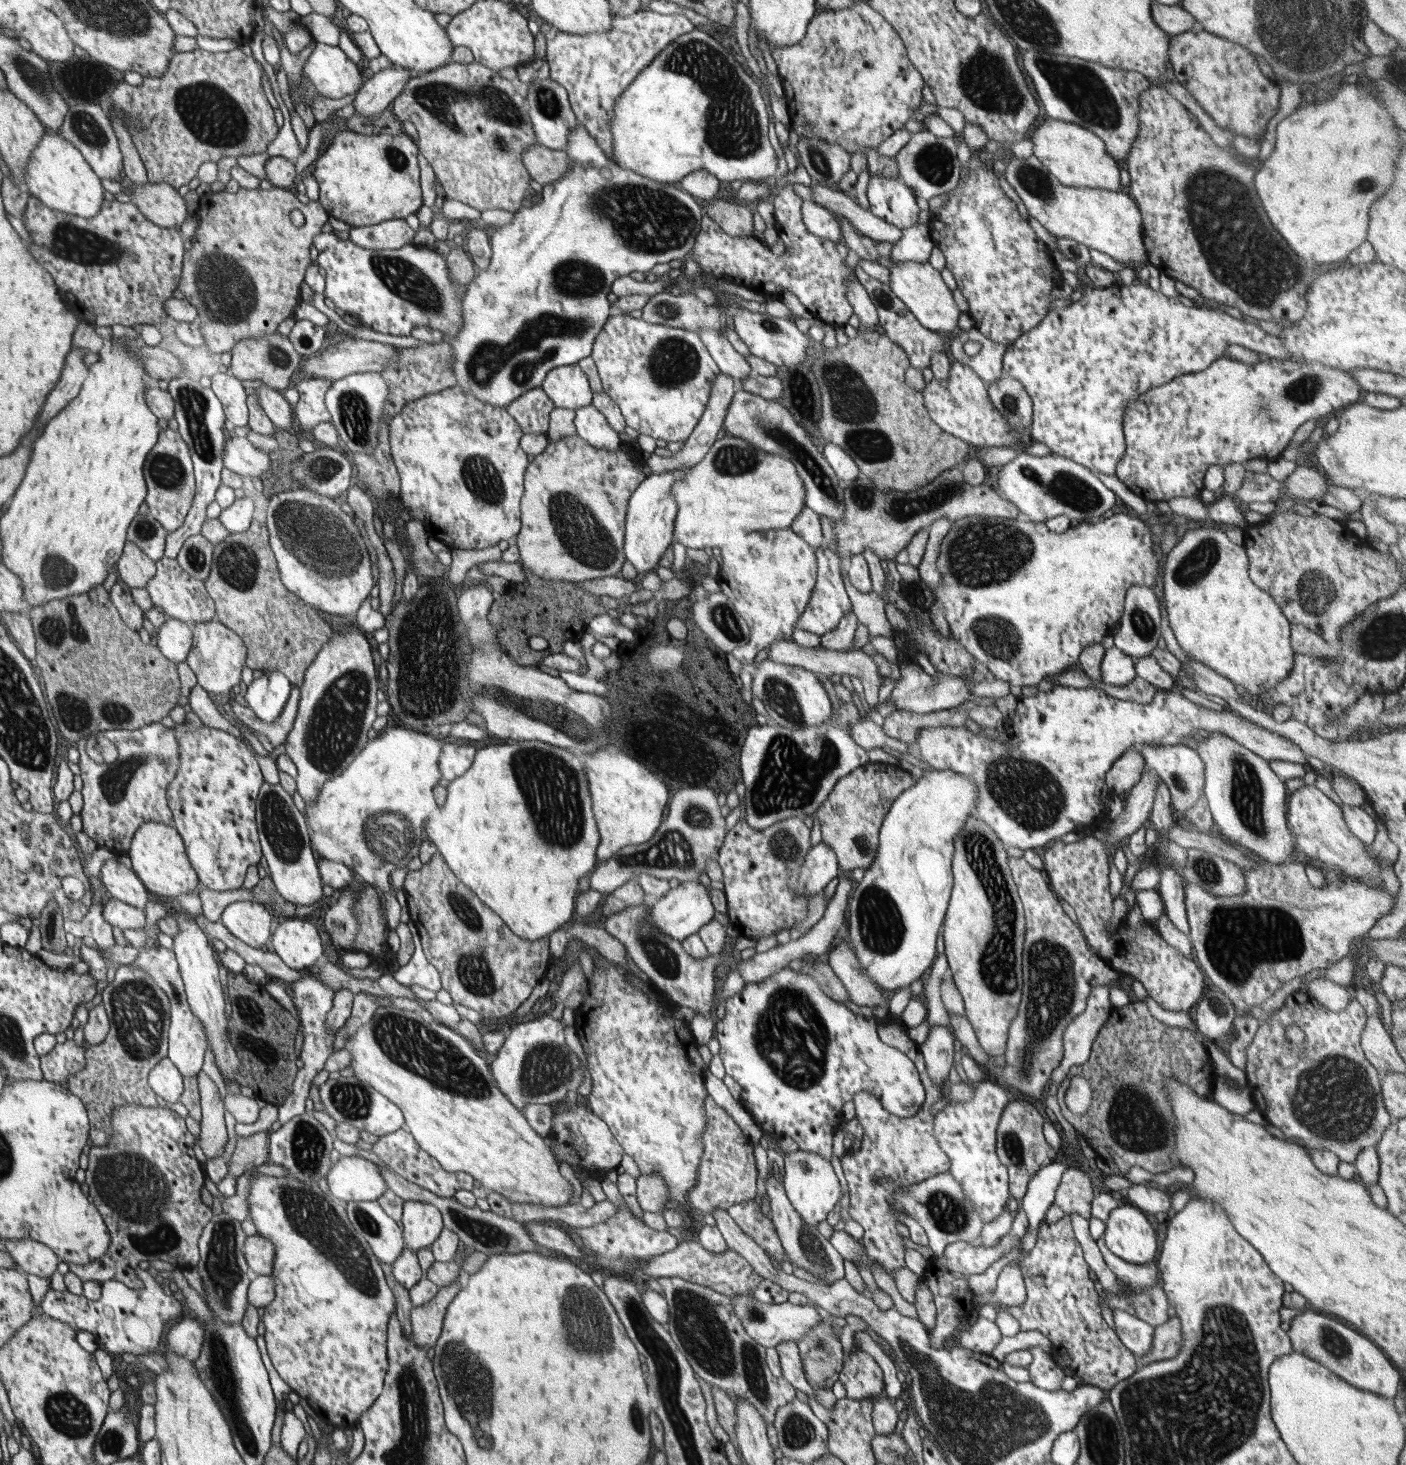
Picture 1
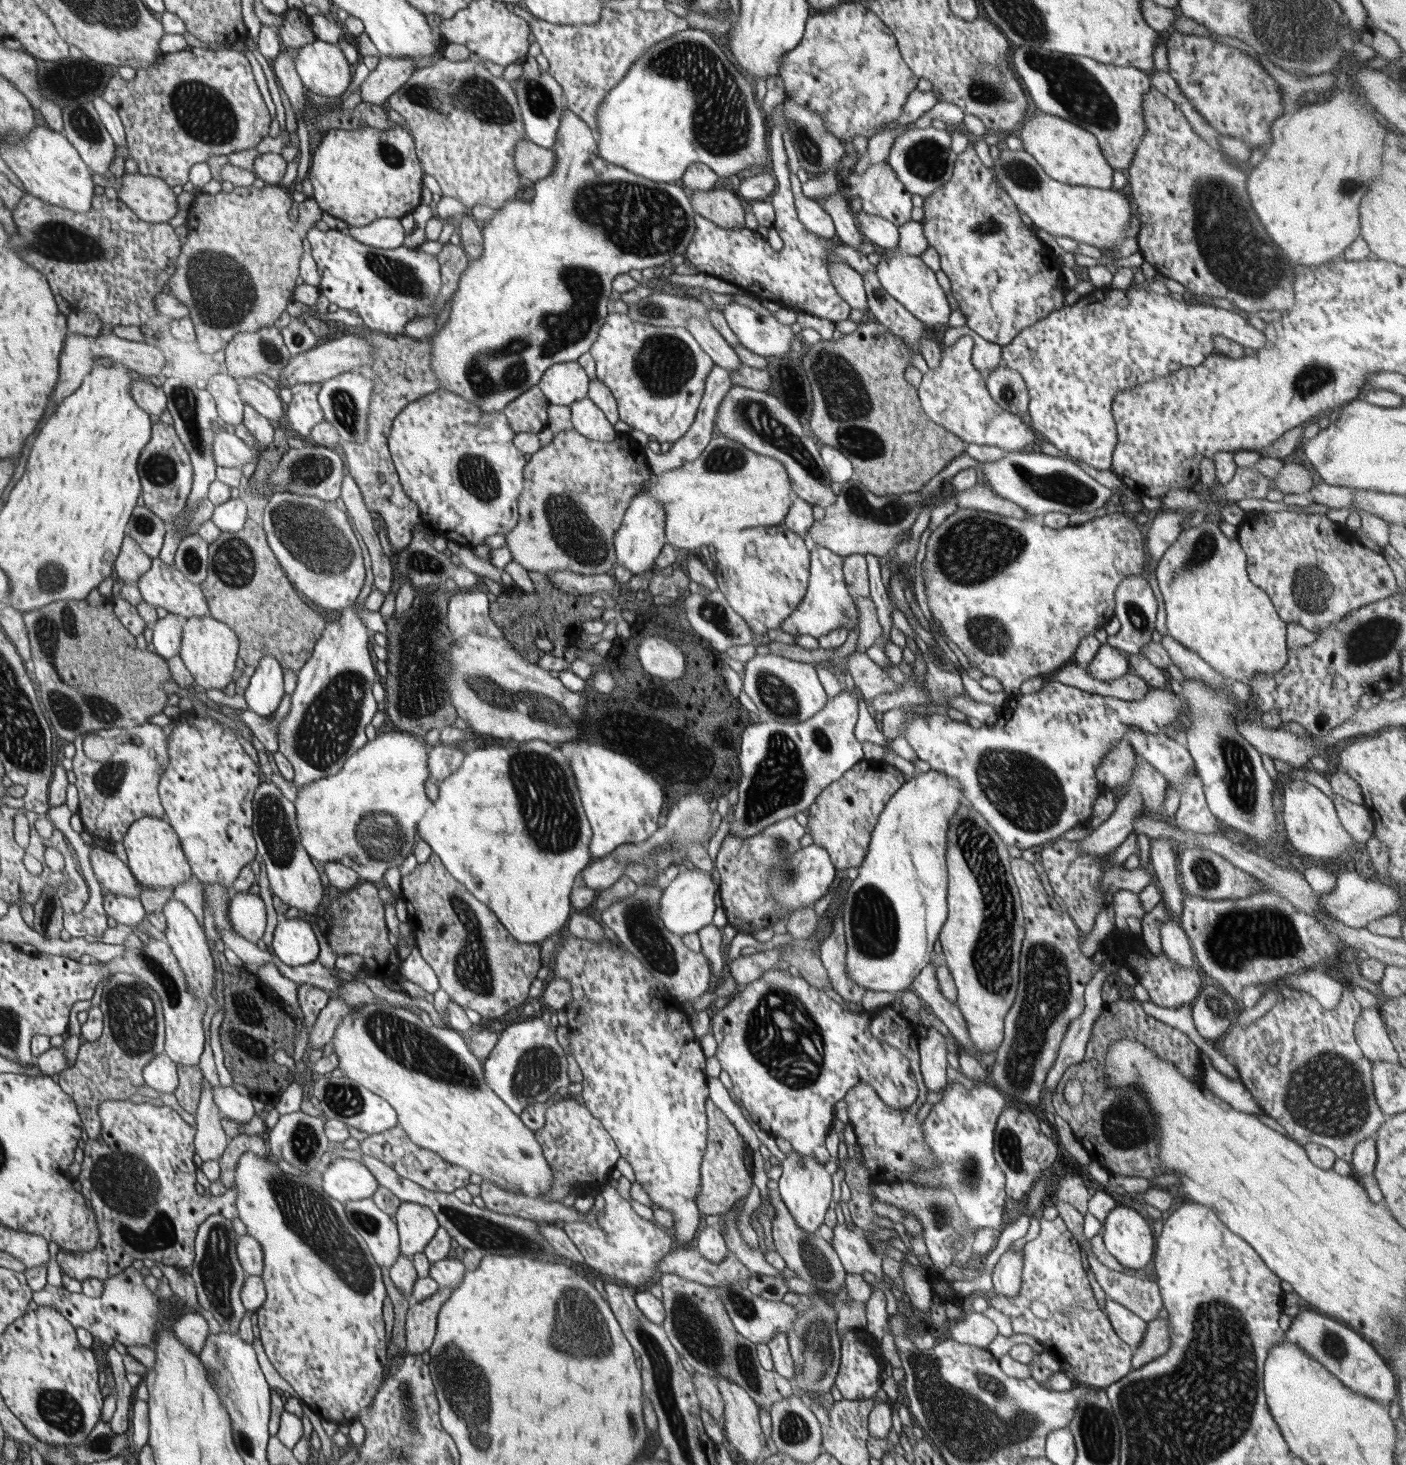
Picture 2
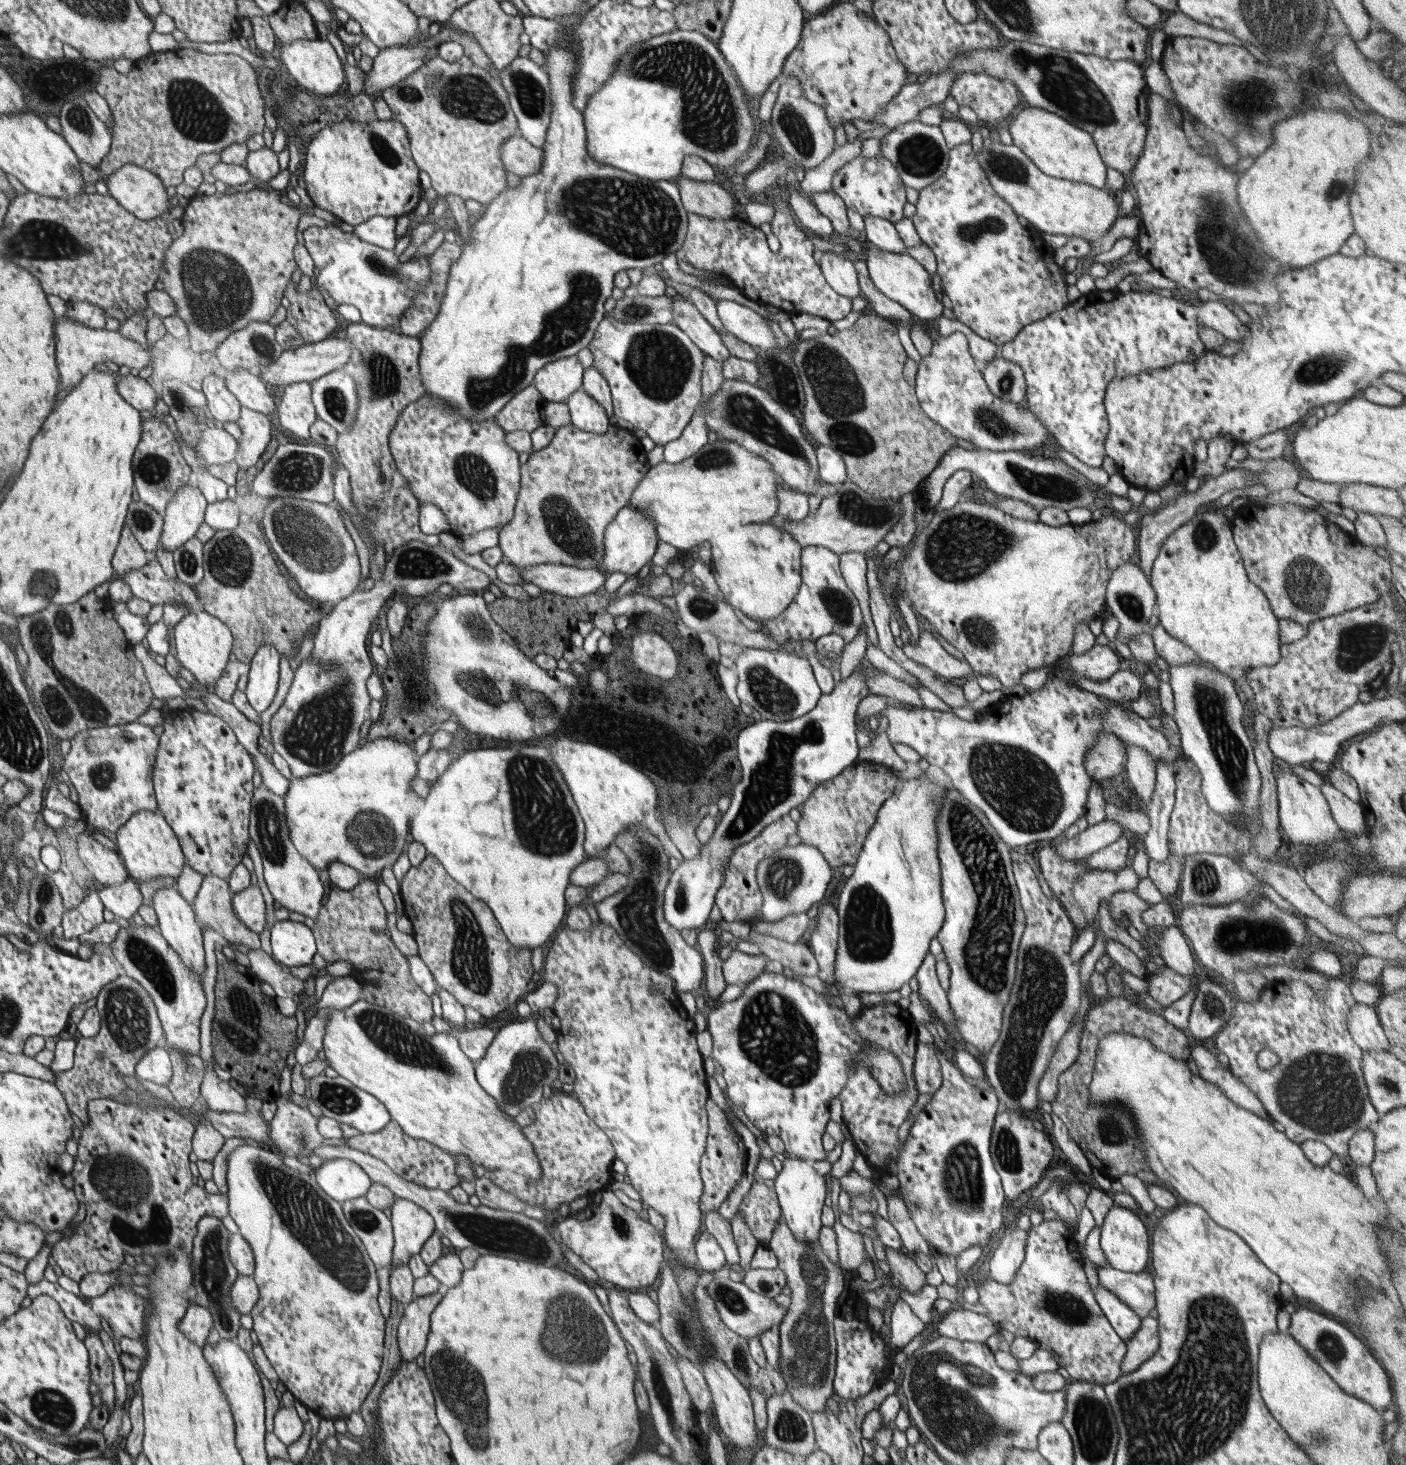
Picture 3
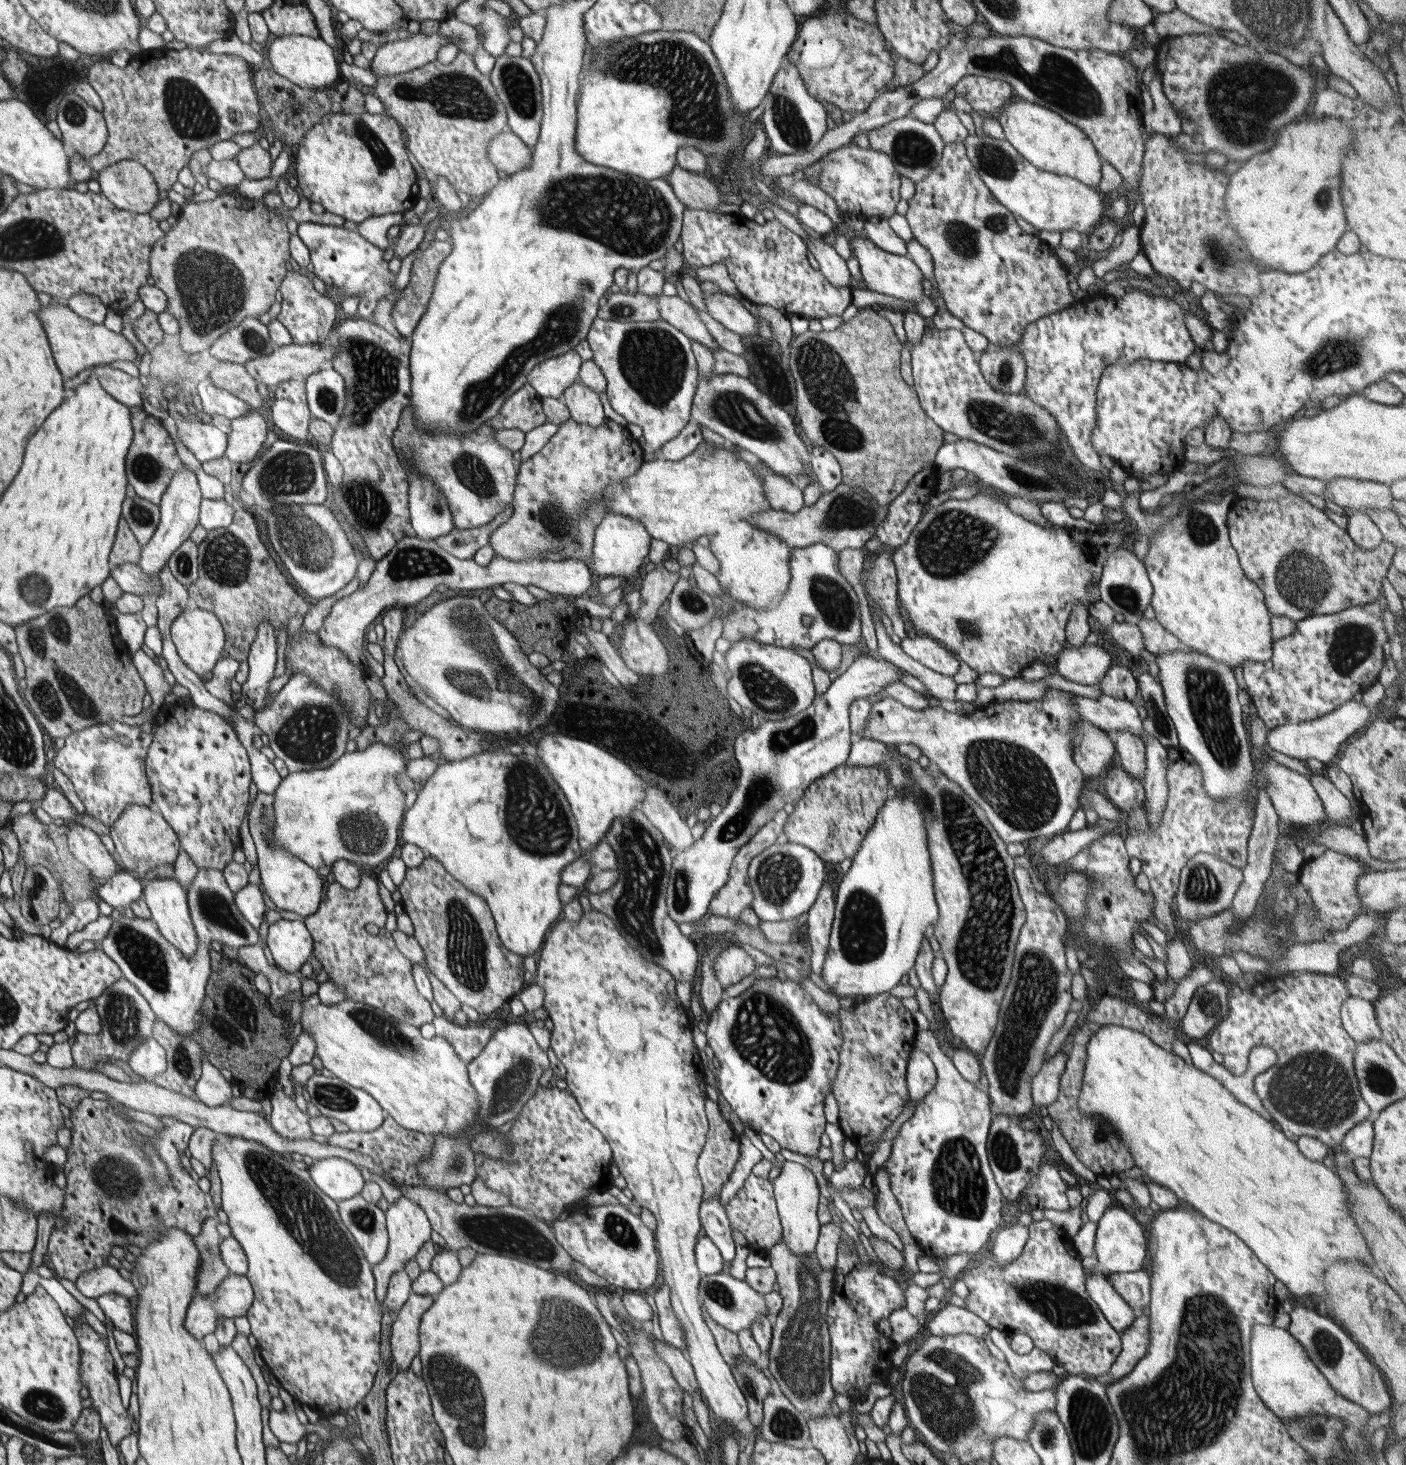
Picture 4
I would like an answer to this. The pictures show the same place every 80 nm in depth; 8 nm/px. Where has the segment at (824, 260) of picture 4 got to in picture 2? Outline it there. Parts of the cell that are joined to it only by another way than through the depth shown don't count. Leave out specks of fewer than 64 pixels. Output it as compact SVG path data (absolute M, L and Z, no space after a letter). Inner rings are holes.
M832 262L828 263L828 274L832 274L830 280L832 280L838 295L851 308L861 310L865 314L865 318L870 317L869 304L868 300L866 300L861 274L848 264L842 267L841 264Z

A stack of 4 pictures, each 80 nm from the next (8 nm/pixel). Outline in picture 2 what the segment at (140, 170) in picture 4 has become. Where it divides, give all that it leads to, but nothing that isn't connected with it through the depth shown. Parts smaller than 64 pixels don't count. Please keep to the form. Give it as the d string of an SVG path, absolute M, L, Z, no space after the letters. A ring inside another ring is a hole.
M125 172L119 180L113 180L118 191L120 201L125 202L138 216L146 222L166 222L172 220L178 212L177 195L165 180L156 176L146 176L139 172Z

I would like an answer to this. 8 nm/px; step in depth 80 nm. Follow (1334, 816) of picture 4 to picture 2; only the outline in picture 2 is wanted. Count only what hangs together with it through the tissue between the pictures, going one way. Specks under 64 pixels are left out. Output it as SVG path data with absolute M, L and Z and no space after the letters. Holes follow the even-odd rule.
M1334 793L1332 804L1342 826L1356 842L1366 842L1374 837L1375 821L1364 805L1354 804Z

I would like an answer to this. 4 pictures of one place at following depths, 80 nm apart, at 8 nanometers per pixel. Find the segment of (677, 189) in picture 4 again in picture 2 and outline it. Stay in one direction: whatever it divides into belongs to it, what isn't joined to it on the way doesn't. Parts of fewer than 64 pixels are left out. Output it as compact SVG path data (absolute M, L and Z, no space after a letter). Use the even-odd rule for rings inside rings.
M713 188L712 190L689 190L688 196L698 215L704 216L722 228L744 228L746 226L746 212L742 207L741 197L730 189Z

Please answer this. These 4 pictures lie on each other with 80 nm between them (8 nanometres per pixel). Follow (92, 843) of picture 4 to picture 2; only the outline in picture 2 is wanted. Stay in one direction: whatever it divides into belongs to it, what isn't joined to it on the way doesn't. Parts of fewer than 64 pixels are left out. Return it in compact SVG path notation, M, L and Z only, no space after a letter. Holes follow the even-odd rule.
M94 843L90 846L89 859L94 876L107 892L139 898L142 886L134 878L130 868L114 852Z

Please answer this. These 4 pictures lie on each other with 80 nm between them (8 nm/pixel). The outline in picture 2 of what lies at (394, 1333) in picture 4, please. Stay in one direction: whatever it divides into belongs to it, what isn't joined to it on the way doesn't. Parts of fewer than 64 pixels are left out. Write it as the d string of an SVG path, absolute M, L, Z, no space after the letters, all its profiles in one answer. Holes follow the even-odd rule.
M440 1288L439 1292L422 1302L412 1302L406 1315L406 1352L420 1354L432 1347L437 1336L438 1316L442 1306L451 1297L453 1290Z

